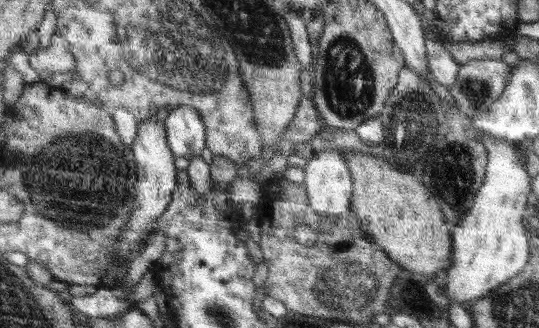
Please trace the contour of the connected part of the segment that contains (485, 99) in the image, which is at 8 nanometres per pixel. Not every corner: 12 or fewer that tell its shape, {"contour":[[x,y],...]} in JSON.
{"contour":[[483,59],[459,66],[449,87],[459,111],[487,113],[513,67]]}

